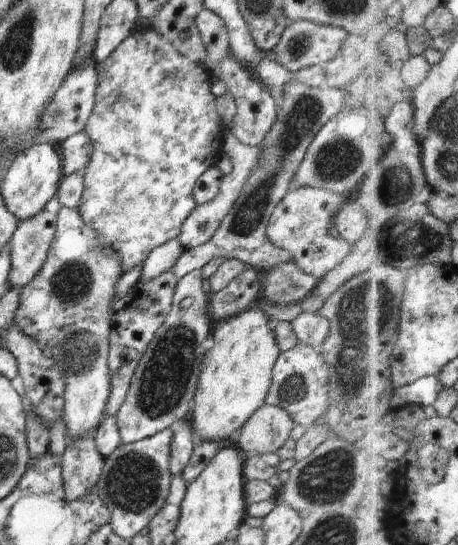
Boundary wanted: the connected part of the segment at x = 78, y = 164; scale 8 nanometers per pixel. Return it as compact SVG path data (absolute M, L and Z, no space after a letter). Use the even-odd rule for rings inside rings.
M81 133L72 135L65 141L61 142L62 146L62 162L61 174L64 177L74 173L80 173L90 162L91 152L93 149L91 140L87 134Z

